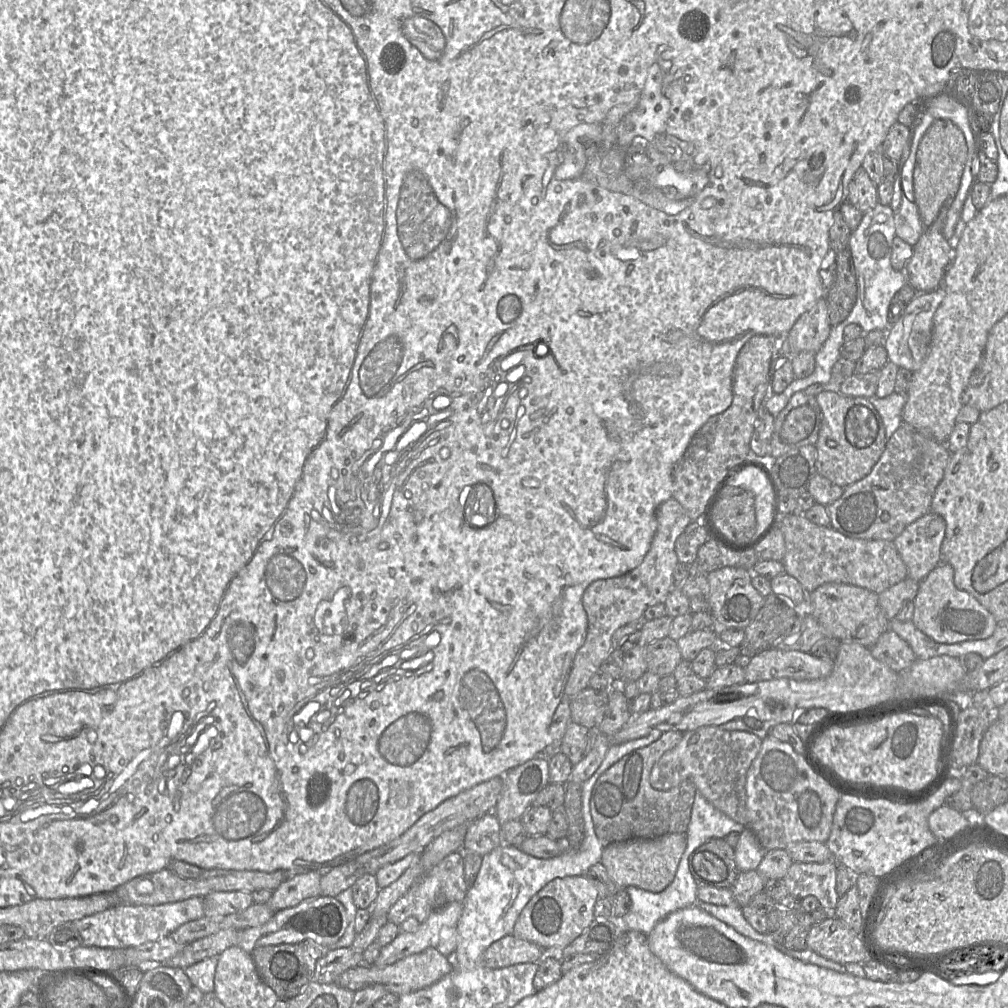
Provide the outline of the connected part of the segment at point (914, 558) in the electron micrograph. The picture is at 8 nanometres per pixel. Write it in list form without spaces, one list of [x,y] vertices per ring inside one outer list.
[[[930,510],[897,536],[893,543],[907,567],[908,578],[921,582],[942,561],[941,546],[944,540],[946,523],[943,517]]]

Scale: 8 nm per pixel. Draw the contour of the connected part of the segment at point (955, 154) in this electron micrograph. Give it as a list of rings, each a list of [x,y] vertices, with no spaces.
[[[947,119],[935,120],[919,144],[913,188],[923,232],[904,269],[907,283],[917,293],[931,292],[942,286],[945,272],[953,260],[953,243],[944,237],[943,229],[948,210],[959,190],[966,155],[963,133]]]

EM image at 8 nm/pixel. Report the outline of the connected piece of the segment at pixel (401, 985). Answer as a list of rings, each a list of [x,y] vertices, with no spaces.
[[[429,947],[418,954],[407,956],[385,967],[369,966],[362,963],[340,974],[335,980],[335,984],[354,992],[370,985],[380,984],[383,985],[389,993],[402,996],[427,988],[452,971],[453,963],[451,958],[442,955],[437,948]]]

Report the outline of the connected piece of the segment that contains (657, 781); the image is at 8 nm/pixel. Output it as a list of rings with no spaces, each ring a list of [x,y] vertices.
[[[702,726],[683,733],[679,744],[665,752],[653,766],[650,776],[652,787],[666,791],[689,780],[715,808],[748,826],[746,775],[761,748],[762,739],[750,732],[717,726]]]

